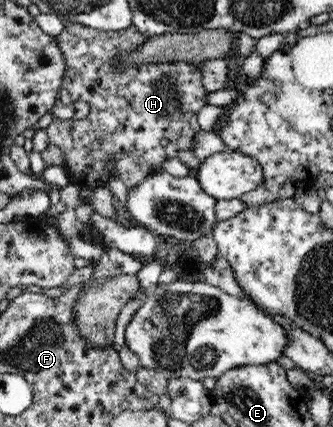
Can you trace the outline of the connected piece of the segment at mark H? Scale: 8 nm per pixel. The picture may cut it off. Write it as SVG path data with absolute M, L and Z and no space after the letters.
M76 22L68 23L57 36L62 54L66 57L68 74L64 78L61 90L61 102L69 104L84 100L90 105L89 115L79 120L53 118L46 128L49 143L54 144L63 153L62 168L68 178L72 178L79 187L98 188L109 184L106 164L111 162L112 173L120 177L127 188L136 189L142 185L150 174L158 173L158 162L174 158L178 150L190 150L194 146L194 134L200 132L196 122L198 110L206 104L206 89L202 86L202 73L190 62L162 62L162 64L132 64L123 66L117 58L134 49L139 49L147 40L136 26L126 30L102 31Z

